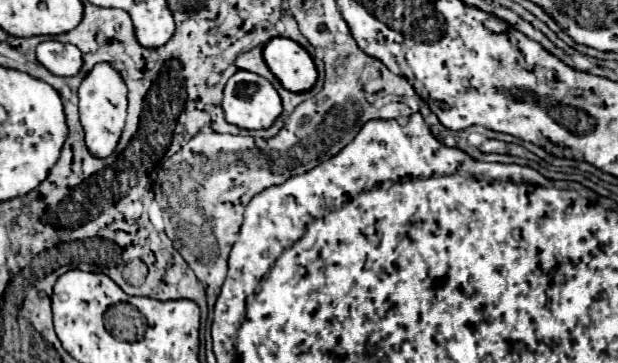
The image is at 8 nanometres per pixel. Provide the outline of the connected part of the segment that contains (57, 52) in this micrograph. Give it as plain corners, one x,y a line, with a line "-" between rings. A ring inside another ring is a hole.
59,40
41,42
37,46
37,60
55,76
75,76
83,68
81,50

